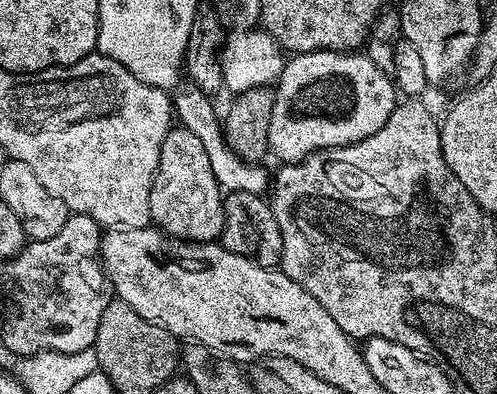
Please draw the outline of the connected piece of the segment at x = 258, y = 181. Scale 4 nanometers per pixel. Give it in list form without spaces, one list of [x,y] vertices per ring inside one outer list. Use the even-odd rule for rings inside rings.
[[[189,81],[179,83],[172,94],[173,113],[181,127],[192,132],[202,143],[202,148],[209,157],[210,166],[214,171],[215,179],[218,180],[223,191],[232,193],[244,191],[250,194],[263,195],[270,184],[270,176],[267,175],[264,166],[255,163],[247,163],[237,156],[225,142],[223,123],[209,99],[211,98],[204,90],[197,88]]]

